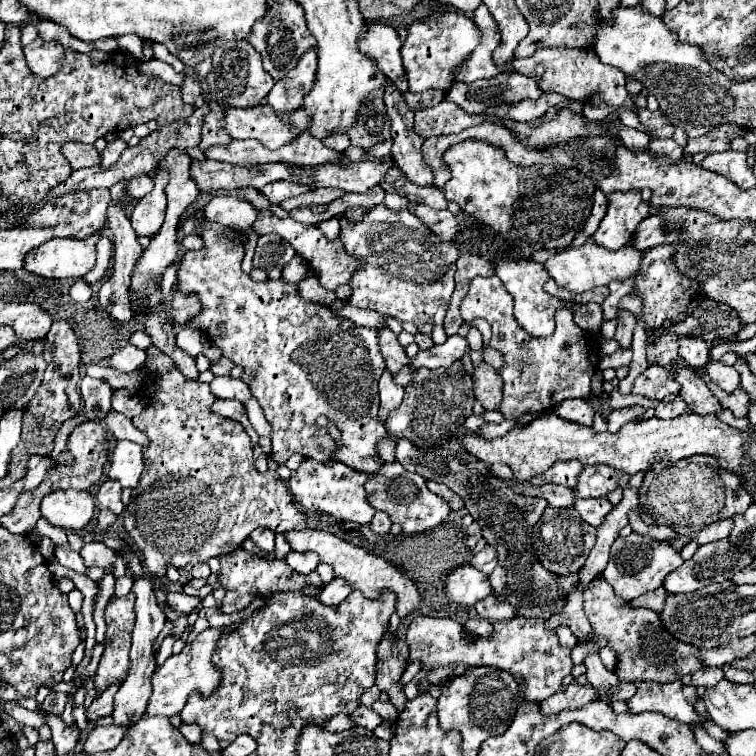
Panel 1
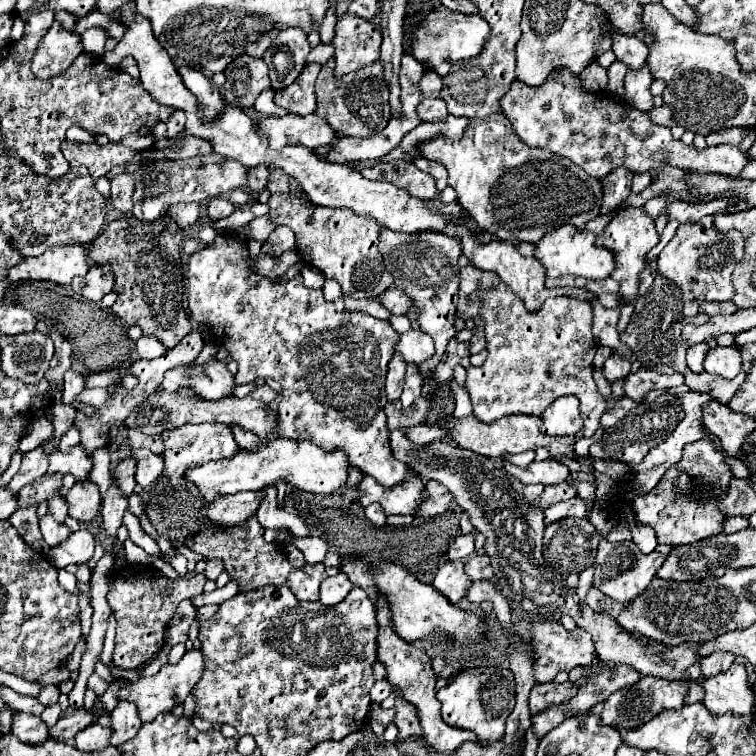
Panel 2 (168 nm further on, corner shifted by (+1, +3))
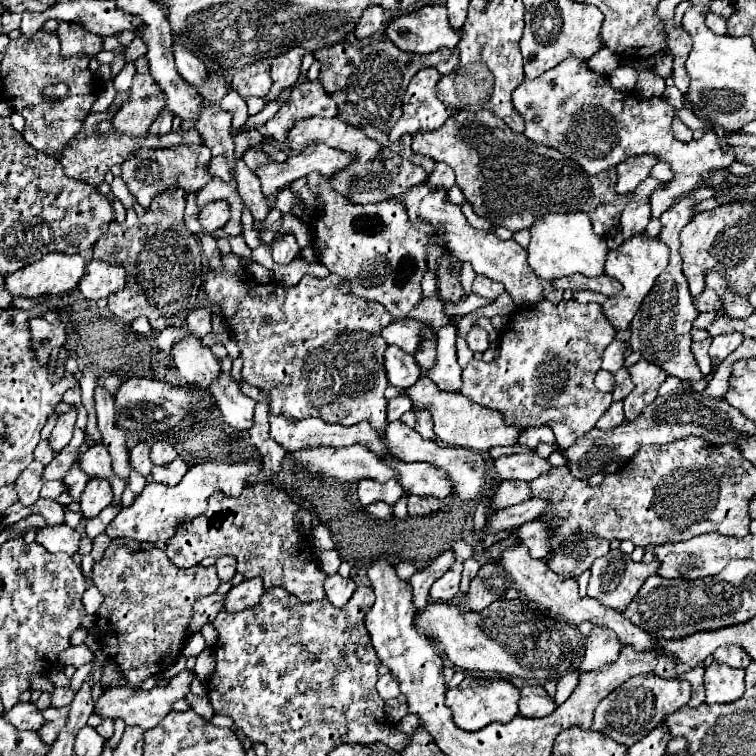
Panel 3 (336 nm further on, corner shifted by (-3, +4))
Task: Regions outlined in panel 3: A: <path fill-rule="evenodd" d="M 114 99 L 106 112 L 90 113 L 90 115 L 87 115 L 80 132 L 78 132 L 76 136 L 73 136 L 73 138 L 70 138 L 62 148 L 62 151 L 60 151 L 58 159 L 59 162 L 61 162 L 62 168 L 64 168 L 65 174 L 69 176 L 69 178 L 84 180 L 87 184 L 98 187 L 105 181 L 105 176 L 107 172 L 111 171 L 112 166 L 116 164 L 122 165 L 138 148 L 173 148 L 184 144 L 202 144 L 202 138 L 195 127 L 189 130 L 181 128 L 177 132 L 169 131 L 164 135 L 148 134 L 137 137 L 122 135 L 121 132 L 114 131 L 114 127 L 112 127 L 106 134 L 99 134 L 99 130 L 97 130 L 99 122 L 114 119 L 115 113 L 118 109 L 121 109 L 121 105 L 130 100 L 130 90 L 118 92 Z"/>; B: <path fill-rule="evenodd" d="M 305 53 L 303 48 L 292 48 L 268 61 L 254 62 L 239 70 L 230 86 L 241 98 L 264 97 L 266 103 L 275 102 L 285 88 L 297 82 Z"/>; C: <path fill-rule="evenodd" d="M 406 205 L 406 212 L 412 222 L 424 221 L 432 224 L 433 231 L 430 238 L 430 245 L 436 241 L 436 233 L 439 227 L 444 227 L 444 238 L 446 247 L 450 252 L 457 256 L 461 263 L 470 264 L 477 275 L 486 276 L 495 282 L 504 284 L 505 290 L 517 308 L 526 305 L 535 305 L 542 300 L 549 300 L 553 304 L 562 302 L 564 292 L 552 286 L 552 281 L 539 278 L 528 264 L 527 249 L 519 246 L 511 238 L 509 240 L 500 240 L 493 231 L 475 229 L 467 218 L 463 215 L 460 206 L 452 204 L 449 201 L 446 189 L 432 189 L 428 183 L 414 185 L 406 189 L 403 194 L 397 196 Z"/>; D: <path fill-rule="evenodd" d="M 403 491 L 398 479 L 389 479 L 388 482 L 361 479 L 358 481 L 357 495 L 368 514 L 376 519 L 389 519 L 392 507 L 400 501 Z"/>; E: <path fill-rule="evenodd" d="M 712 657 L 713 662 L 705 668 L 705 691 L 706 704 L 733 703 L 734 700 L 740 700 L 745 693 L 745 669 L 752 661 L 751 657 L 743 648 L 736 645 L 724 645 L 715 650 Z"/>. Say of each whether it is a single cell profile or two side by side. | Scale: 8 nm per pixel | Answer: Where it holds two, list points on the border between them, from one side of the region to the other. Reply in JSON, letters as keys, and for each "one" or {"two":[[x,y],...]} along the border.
{"A":"one","B":{"two":[[269,60],[271,66],[269,70],[271,85],[265,97]]},"C":"one","D":{"two":[[392,506],[385,501],[377,500],[372,501],[365,507]]},"E":{"two":[[714,659],[727,663],[732,667],[744,669]]}}

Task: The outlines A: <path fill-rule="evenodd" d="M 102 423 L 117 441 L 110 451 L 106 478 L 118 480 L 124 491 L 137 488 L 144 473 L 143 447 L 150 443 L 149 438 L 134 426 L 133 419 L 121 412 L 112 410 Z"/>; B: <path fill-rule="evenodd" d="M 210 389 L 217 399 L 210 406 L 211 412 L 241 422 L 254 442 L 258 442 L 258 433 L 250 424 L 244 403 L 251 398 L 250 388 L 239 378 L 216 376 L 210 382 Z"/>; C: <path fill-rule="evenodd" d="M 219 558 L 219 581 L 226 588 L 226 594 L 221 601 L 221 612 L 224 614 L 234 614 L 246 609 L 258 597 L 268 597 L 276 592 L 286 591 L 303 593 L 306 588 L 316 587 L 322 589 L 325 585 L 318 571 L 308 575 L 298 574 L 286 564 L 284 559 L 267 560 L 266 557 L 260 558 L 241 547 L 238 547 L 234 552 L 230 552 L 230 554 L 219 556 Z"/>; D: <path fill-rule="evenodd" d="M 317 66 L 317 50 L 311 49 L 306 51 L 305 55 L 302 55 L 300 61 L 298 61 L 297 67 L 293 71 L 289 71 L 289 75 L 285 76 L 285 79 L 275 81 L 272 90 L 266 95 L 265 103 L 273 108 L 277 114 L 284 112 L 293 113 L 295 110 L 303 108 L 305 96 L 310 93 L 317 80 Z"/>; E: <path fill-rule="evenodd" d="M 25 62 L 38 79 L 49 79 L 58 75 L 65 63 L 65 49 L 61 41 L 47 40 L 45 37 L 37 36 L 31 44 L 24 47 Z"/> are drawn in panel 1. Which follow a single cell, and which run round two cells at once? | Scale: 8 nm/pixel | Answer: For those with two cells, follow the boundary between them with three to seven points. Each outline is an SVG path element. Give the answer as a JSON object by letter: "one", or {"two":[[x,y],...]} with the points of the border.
{"A":{"two":[[117,441],[127,439],[143,446]]},"B":{"two":[[217,399],[232,398],[238,399],[243,403]]},"C":"one","D":"one","E":"one"}

